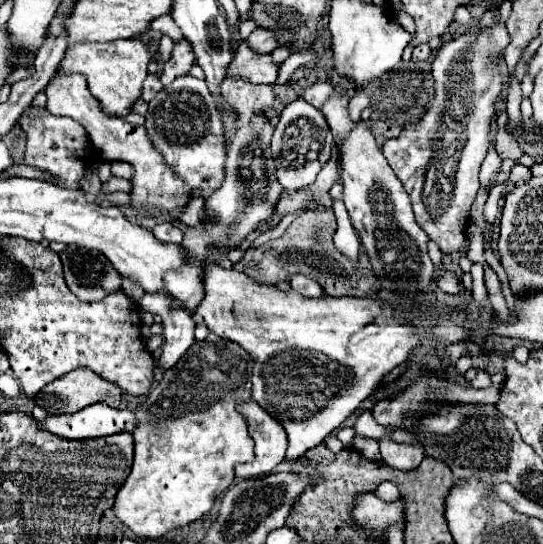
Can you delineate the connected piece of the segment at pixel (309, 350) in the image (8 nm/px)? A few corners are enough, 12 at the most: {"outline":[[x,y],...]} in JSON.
{"outline":[[206,264],[192,312],[256,362],[300,458],[426,334],[372,296]]}

